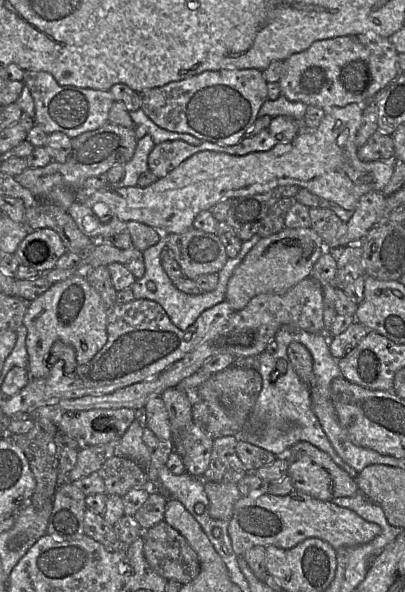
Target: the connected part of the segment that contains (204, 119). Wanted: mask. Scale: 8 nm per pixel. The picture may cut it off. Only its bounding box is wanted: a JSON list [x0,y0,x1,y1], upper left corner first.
[138,69,267,147]

